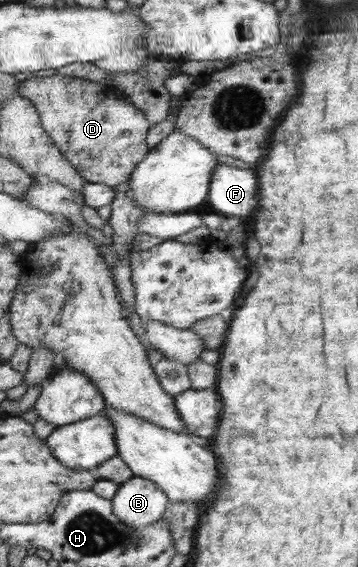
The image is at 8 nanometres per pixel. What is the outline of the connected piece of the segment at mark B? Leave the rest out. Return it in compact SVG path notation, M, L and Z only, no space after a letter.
M135 476L119 485L112 500L114 515L130 528L157 524L172 504L168 494L153 480Z

